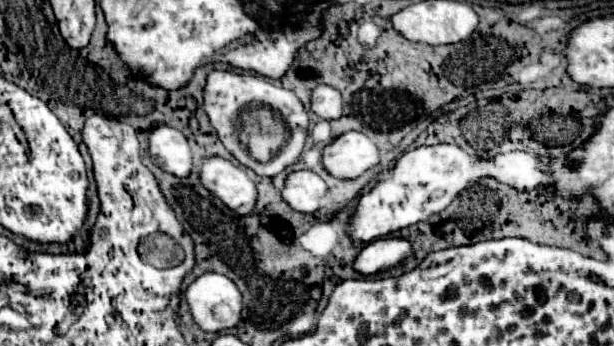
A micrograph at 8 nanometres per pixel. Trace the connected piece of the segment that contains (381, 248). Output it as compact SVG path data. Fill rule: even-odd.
M385 237L379 241L371 241L361 249L355 261L355 269L363 275L373 275L377 271L399 265L409 255L411 255L411 243L407 239Z

